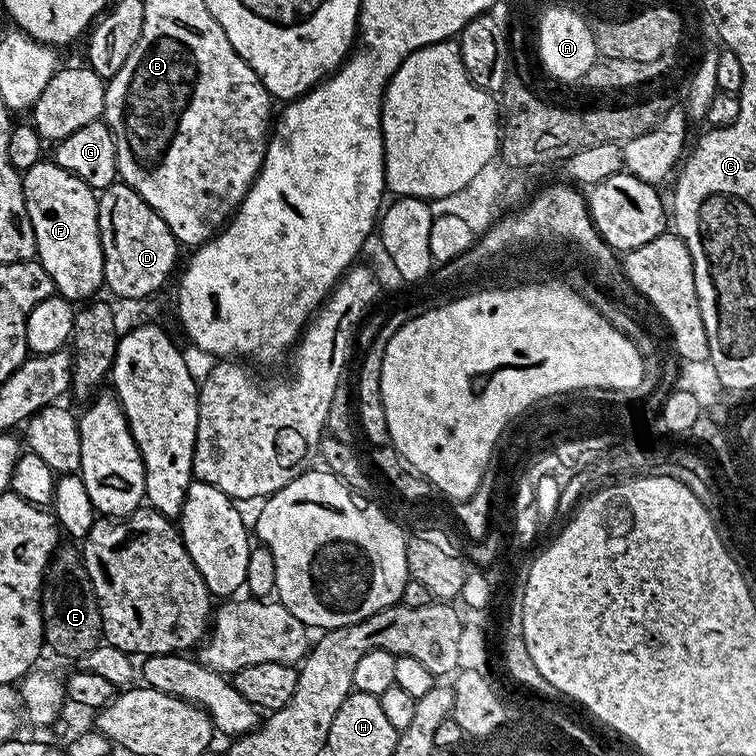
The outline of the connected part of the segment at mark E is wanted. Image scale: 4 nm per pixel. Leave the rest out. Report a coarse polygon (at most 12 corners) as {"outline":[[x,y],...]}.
{"outline":[[57,547],[42,593],[44,643],[79,661],[102,643],[83,555]]}

